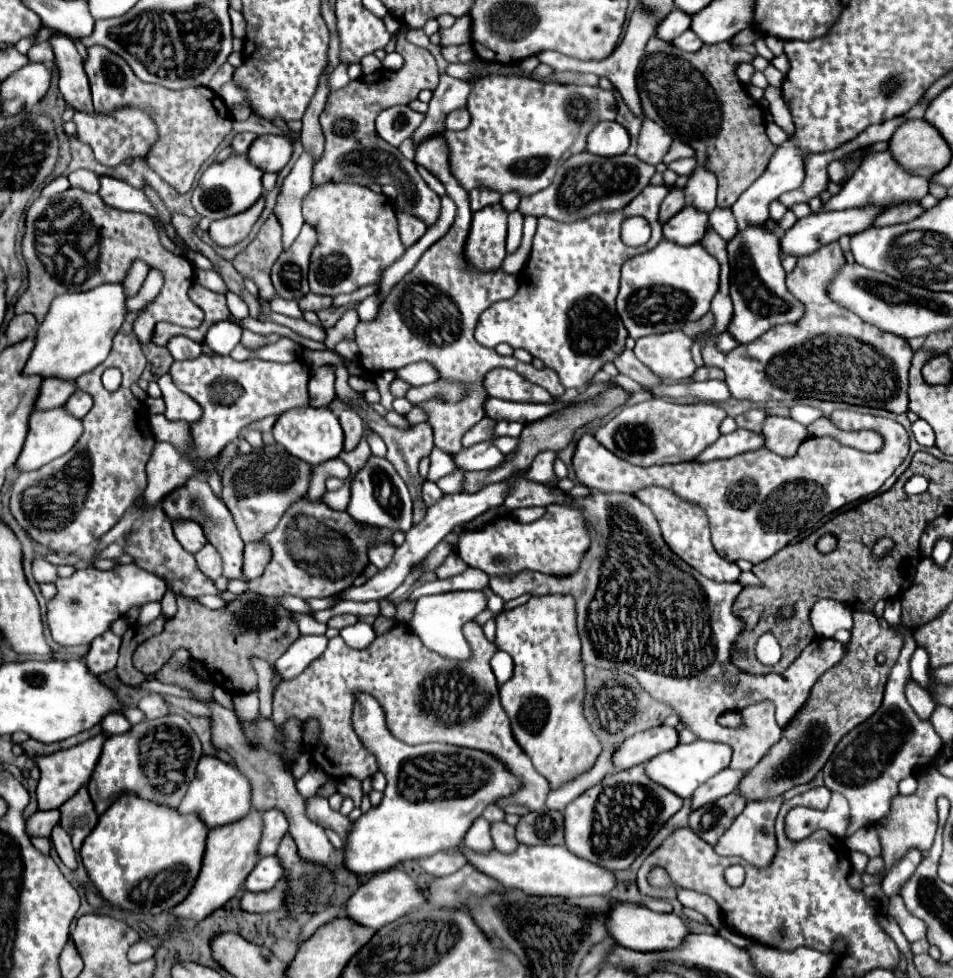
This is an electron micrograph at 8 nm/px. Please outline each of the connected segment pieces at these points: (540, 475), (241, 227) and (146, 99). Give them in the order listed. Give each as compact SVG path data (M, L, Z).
M541 452L539 456L535 456L531 468L523 474L519 474L517 478L525 478L525 480L531 480L531 482L537 482L537 484L553 484L555 480L555 472L553 472L553 462L557 458L557 452Z
M261 196L251 208L247 208L247 212L239 212L237 216L229 216L229 218L211 222L209 234L211 234L213 242L219 246L233 246L233 244L241 242L249 234L251 226L257 222L257 218L261 216L263 208L265 208L265 198Z
M103 46L87 48L85 72L89 76L95 110L111 112L111 108L119 108L119 104L135 104L157 122L159 144L153 146L147 164L177 192L187 194L201 164L215 152L233 128L233 118L229 118L229 108L223 100L205 86L167 90L159 84L141 82L121 56Z

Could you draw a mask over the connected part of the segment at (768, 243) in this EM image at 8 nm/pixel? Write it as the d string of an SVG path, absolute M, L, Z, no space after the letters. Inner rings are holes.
M765 226L743 228L727 242L727 252L731 264L731 300L735 308L727 330L739 340L739 344L749 344L769 328L797 322L803 316L803 304L785 286L781 244L775 232Z

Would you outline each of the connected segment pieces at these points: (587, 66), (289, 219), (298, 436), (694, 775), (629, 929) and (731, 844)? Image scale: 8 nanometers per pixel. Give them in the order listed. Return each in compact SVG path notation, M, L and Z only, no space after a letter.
M641 6L635 8L633 16L631 16L631 22L629 22L629 28L627 28L627 34L623 38L623 42L619 44L619 48L603 62L595 62L595 60L577 60L577 58L571 58L571 56L565 56L565 54L559 54L559 52L539 52L537 58L543 62L543 64L549 64L553 70L575 70L575 72L593 72L597 76L605 76L609 78L609 82L619 90L621 98L625 100L625 104L629 106L629 110L637 116L637 118L645 118L643 110L641 110L641 98L639 98L639 92L637 92L637 82L635 82L635 76L637 76L637 66L639 66L639 60L645 52L645 44L647 40L655 34L655 18Z
M307 152L301 154L297 164L293 166L291 174L285 178L277 206L275 216L279 218L279 224L283 228L283 246L289 248L295 238L301 232L303 216L301 216L301 198L311 190L311 156Z
M295 408L287 410L279 416L279 420L273 426L275 442L281 444L287 452L293 456L299 456L311 466L319 466L327 460L337 458L343 452L343 428L339 424L337 414L333 414L329 408Z
M697 740L693 744L679 744L677 748L655 756L653 760L649 760L645 764L645 768L647 768L647 776L651 776L651 780L655 780L657 784L663 784L665 788L669 788L671 792L675 792L681 798L691 798L693 792L701 784L705 784L711 776L715 776L717 772L721 772L729 766L731 754L733 754L733 750L729 744Z
M617 904L607 920L609 934L623 946L635 952L663 952L663 950L675 950L683 944L683 940L689 936L689 928L685 920L677 914L659 914L651 912L643 906L635 904Z
M783 796L767 798L767 800L749 800L745 810L735 818L731 828L719 838L719 842L713 846L713 850L719 856L739 856L747 860L753 866L767 866L771 864L777 844L775 844L775 818L783 804Z

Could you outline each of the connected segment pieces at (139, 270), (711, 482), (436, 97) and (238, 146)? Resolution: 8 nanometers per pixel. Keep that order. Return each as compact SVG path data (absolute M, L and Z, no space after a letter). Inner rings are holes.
M136 260L133 263L129 270L129 275L123 283L127 297L133 297L138 293L147 277L149 269L150 268L141 260Z
M835 410L835 426L845 432L873 428L883 436L885 448L875 454L865 454L839 444L831 436L813 436L799 446L799 452L793 458L781 458L767 448L759 448L737 454L729 460L713 460L707 464L687 462L639 468L611 454L591 434L583 434L577 444L573 468L577 482L591 490L621 490L625 494L633 494L639 486L671 488L677 496L699 504L707 512L711 542L719 556L731 562L749 560L751 564L759 564L777 554L791 540L817 526L821 518L845 504L875 494L908 456L908 433L901 424L891 424L889 418Z
M447 74L441 76L441 82L439 82L437 90L433 92L429 110L427 110L421 126L411 134L415 148L419 148L419 144L423 140L445 132L447 114L451 114L453 110L465 108L469 92L471 92L471 84L467 80L457 80Z
M241 132L241 134L237 134L233 138L233 150L237 154L245 154L249 150L249 146L253 144L255 138L257 138L257 134L253 134L253 132Z

